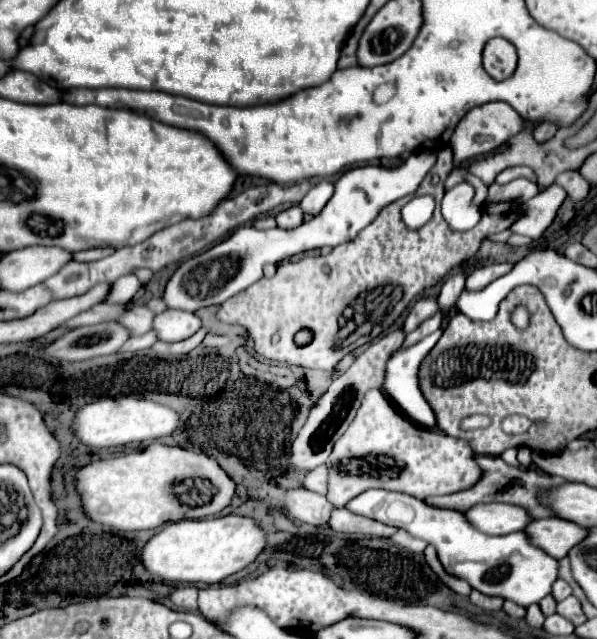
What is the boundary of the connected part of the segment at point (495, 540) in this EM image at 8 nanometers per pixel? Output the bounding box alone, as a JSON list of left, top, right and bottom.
[346,489,558,607]

